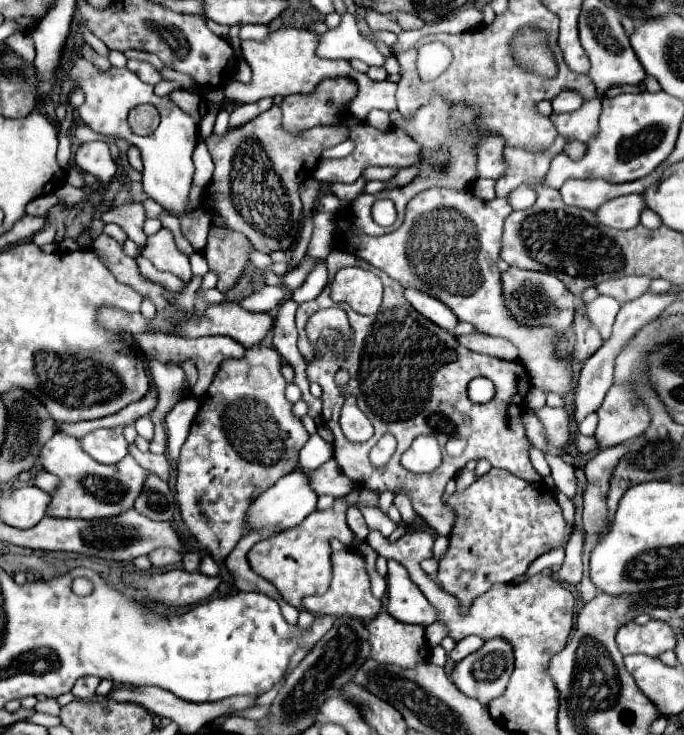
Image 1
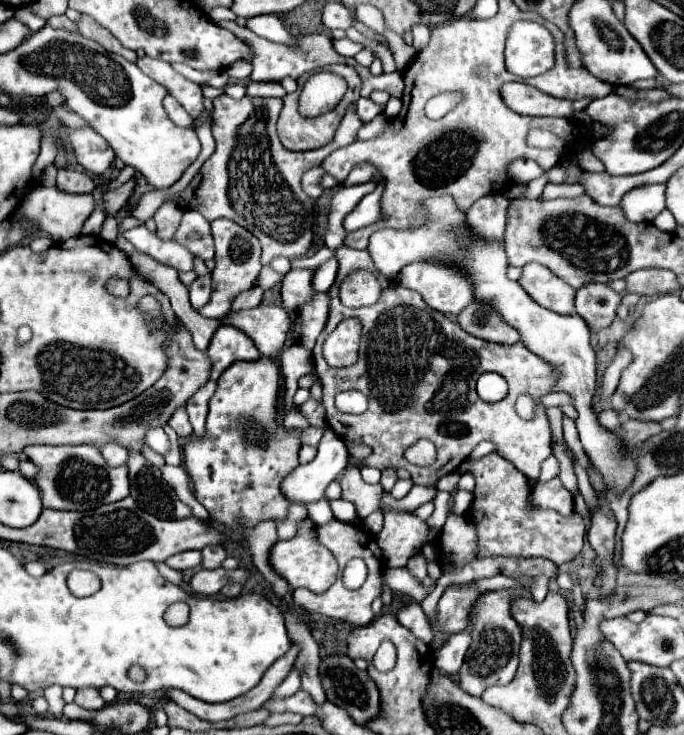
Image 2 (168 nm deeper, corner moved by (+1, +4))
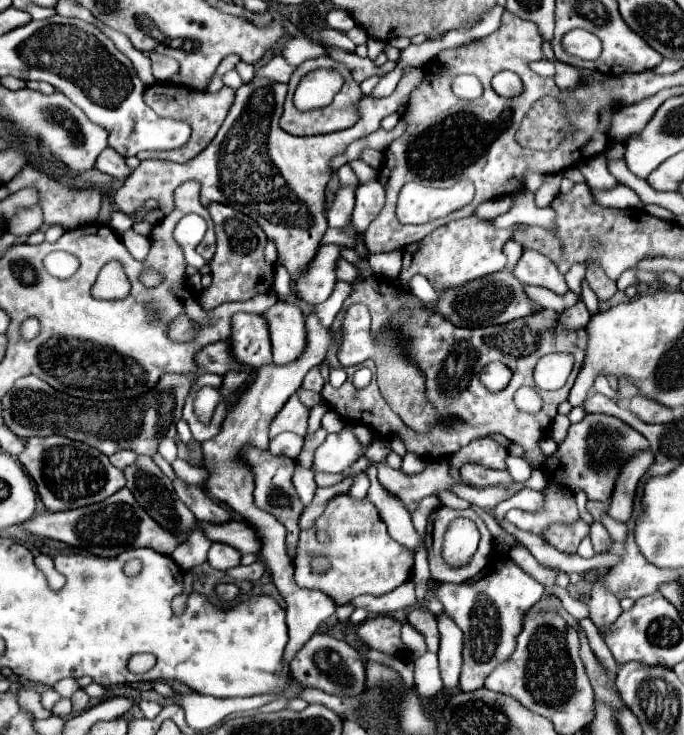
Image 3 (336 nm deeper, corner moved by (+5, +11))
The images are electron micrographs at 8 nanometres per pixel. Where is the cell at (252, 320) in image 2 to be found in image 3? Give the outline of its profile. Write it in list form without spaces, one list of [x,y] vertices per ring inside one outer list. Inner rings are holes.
[[[277,300],[263,318],[271,336],[271,354],[275,364],[293,362],[305,348],[305,320],[299,306]]]

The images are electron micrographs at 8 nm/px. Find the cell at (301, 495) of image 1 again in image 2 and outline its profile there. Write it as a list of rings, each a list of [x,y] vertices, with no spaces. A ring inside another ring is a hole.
[[[327,429],[323,439],[321,439],[321,443],[319,443],[319,447],[317,447],[317,457],[311,463],[307,463],[307,465],[299,465],[291,475],[287,475],[283,479],[281,489],[283,489],[285,497],[291,499],[293,503],[319,501],[319,499],[323,499],[327,485],[333,479],[337,479],[347,469],[347,465],[349,465],[349,453],[347,453],[347,447],[345,447],[343,439],[339,435],[335,435],[335,431]]]

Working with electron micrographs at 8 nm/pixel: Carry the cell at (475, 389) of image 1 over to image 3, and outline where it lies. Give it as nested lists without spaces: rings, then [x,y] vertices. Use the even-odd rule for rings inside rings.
[[[491,362],[491,364],[487,364],[487,366],[481,370],[479,380],[481,380],[481,384],[483,384],[489,392],[499,392],[499,390],[503,390],[503,388],[509,384],[511,376],[513,376],[513,372],[511,372],[505,364]]]

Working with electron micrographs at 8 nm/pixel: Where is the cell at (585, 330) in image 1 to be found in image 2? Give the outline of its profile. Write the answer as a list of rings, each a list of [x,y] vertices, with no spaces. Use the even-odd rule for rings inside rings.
[[[587,283],[577,291],[577,313],[587,321],[591,329],[609,327],[615,319],[615,309],[621,301],[621,293],[613,291],[605,283]]]

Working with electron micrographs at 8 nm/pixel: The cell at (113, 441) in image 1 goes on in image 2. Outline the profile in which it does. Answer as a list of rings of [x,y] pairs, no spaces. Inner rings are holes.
[[[109,443],[107,447],[101,447],[101,453],[107,461],[109,467],[121,467],[121,465],[127,465],[127,457],[129,457],[129,451],[125,447],[119,447],[117,443]]]

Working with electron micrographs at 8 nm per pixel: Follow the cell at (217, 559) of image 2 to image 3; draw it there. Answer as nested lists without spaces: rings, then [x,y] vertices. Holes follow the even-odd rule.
[[[213,544],[209,548],[209,560],[207,562],[217,570],[229,570],[229,568],[239,564],[239,558],[241,558],[241,554],[235,548],[231,548],[227,544]]]

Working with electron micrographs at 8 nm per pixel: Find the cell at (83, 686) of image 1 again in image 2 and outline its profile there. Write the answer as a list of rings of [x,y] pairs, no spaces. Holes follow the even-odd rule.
[[[87,687],[87,689],[79,689],[77,695],[75,695],[75,703],[83,709],[89,709],[89,711],[97,711],[97,709],[103,709],[105,707],[105,701],[101,699],[99,691]]]

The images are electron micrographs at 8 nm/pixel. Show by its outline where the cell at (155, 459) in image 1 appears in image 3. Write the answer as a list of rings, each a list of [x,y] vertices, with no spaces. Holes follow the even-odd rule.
[[[175,476],[175,478],[173,478],[173,488],[175,488],[177,496],[187,504],[187,508],[195,514],[197,520],[215,522],[215,524],[231,520],[229,512],[225,512],[221,506],[217,506],[199,486],[187,484],[187,482],[183,482],[179,476]]]

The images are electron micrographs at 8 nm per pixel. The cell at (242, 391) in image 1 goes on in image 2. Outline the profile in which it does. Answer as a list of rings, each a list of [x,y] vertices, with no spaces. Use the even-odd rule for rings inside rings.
[[[259,359],[259,363],[239,361],[227,367],[219,377],[219,387],[209,399],[207,413],[207,435],[197,439],[189,437],[183,447],[187,473],[195,485],[197,501],[209,511],[209,515],[227,527],[251,527],[265,519],[285,519],[289,513],[289,499],[281,493],[281,481],[297,465],[297,453],[301,449],[299,433],[283,429],[277,423],[279,415],[279,367],[273,359]]]

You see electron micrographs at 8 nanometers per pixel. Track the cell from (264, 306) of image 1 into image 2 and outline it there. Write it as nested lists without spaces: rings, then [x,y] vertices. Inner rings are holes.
[[[291,269],[285,275],[281,297],[283,297],[283,305],[287,311],[299,311],[301,307],[313,301],[317,293],[311,285],[313,273],[315,273],[313,269]]]

